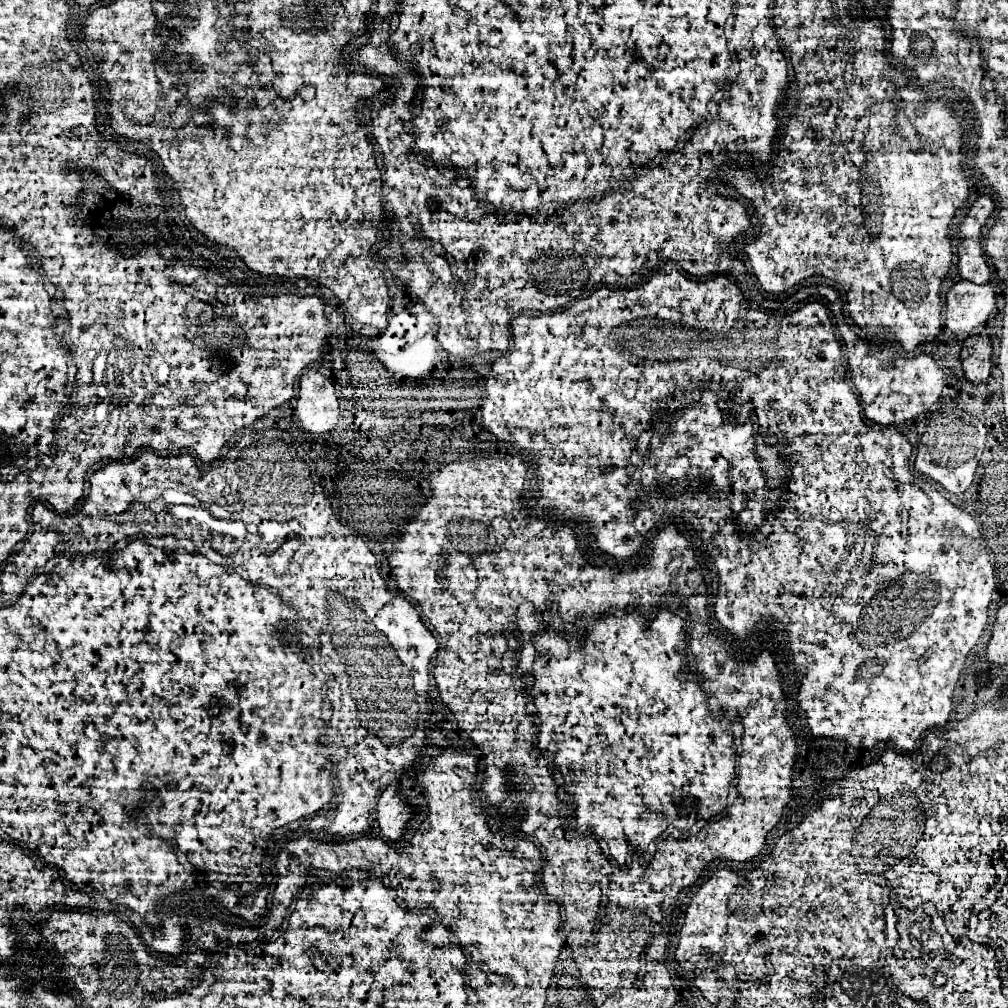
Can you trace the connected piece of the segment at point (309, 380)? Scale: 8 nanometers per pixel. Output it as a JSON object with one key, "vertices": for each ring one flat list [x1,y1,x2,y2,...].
{"vertices":[[310,369,300,377,296,413,304,429,322,431,322,409,326,411,328,405,334,403,338,403,336,391,326,375,318,373,316,369]]}

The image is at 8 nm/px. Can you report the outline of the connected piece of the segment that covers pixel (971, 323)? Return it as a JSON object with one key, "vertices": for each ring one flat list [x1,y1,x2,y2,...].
{"vertices":[[958,281,946,297,946,327,954,333,960,333,960,331,970,333,972,329,984,325,994,311,996,311,996,293,990,283,976,285,970,281]]}

